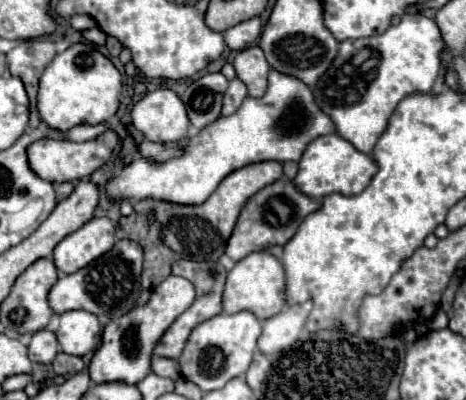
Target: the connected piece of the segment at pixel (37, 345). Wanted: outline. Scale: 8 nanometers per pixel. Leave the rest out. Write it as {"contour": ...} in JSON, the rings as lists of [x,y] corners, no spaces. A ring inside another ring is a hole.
{"contour":[[[38,330],[32,334],[32,340],[28,344],[28,356],[36,364],[50,364],[54,356],[60,352],[56,334],[50,330]]]}

